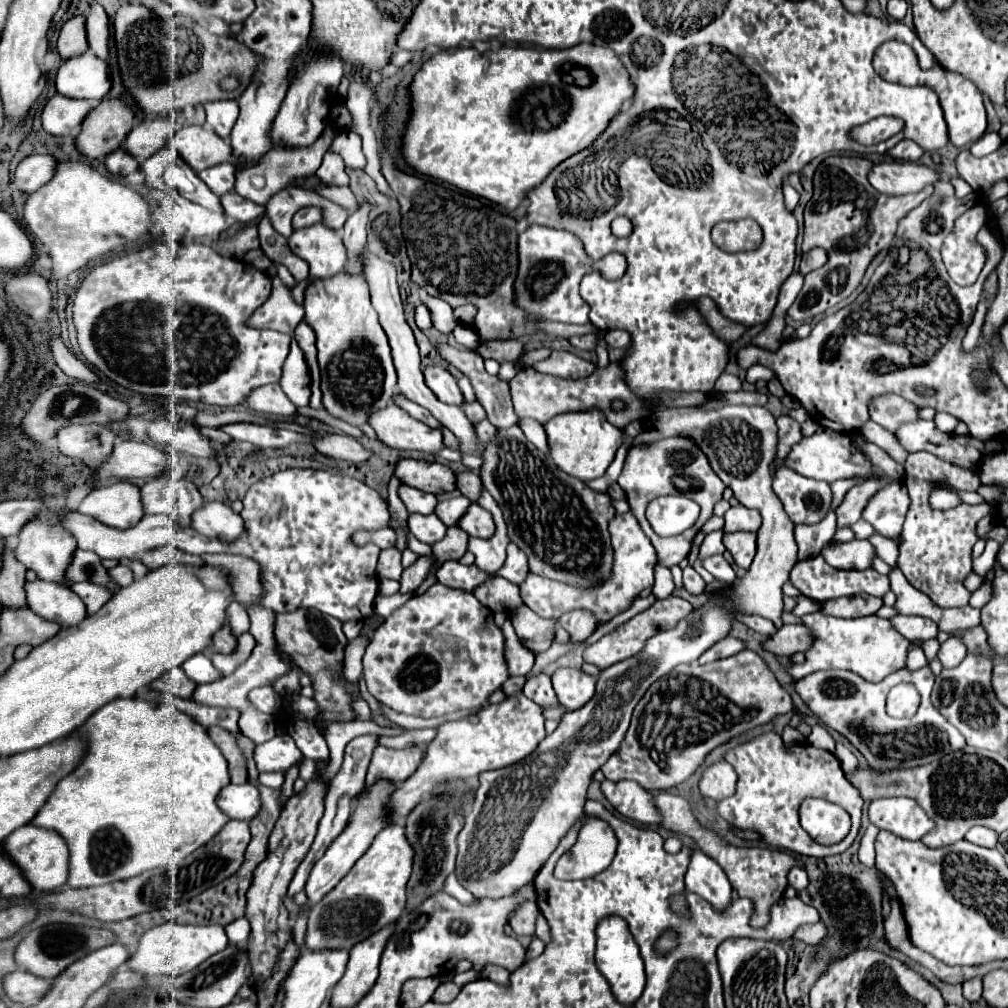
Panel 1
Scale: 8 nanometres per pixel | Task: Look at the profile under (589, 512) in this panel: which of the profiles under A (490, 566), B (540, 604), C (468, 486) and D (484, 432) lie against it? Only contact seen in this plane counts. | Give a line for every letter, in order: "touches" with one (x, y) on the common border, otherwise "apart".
A: touches (501, 512)
B: touches (597, 581)
C: touches (481, 481)
D: touches (492, 438)

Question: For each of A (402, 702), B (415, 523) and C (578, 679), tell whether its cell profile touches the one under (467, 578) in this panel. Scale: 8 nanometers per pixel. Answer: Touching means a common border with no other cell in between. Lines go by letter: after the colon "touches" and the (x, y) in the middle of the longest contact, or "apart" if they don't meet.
A: touches (453, 587)
B: apart
C: apart

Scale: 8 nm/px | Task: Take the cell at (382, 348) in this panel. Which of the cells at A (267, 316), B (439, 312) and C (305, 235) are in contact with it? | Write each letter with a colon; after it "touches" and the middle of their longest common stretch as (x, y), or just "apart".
A: touches (304, 312)
B: apart
C: touches (328, 276)

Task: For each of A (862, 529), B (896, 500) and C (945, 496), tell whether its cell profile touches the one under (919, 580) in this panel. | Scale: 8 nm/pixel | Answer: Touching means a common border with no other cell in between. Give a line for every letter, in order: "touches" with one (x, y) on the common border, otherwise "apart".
A: apart
B: touches (907, 509)
C: touches (937, 508)

